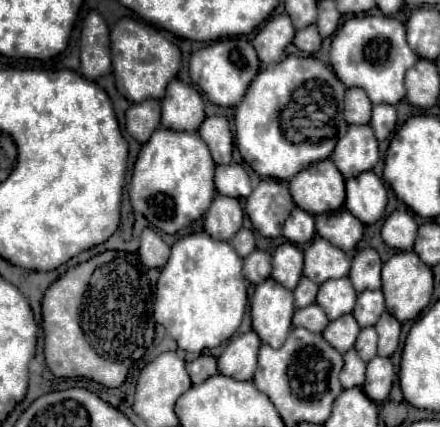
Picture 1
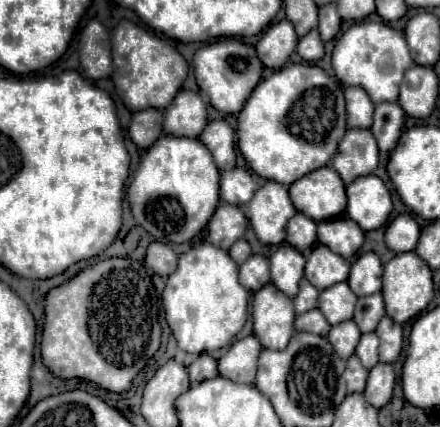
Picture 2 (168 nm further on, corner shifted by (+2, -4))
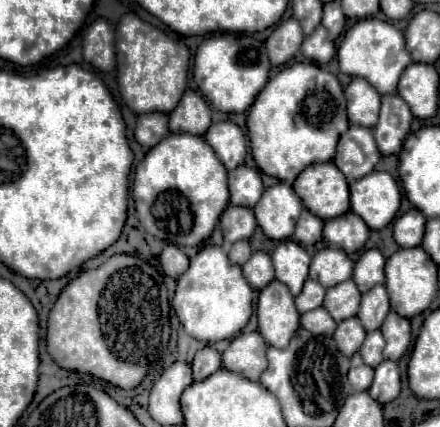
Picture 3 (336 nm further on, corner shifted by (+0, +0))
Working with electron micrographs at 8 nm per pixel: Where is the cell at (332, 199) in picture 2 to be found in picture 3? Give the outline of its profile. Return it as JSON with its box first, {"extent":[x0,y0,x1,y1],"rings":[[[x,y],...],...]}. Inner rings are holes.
{"extent":[293,162,349,220],"rings":[[[333,162],[307,166],[293,182],[293,190],[305,208],[321,220],[349,212],[349,186]]]}

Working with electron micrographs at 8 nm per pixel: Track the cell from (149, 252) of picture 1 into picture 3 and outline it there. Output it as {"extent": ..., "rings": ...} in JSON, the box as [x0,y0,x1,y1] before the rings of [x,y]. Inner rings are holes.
{"extent":[159,244,189,278],"rings":[[[167,244],[159,256],[159,262],[163,266],[165,276],[169,278],[179,278],[187,268],[189,268],[189,258],[173,244]]]}

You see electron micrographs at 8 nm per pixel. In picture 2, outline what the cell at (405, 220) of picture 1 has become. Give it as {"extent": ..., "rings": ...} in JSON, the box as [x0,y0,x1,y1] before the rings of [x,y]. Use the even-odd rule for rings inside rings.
{"extent":[385,214,419,252],"rings":[[[399,214],[385,230],[385,242],[393,252],[415,250],[419,240],[419,224],[411,214]]]}

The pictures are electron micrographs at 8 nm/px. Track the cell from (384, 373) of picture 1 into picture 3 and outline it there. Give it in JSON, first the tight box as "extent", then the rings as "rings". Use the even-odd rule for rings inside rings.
{"extent":[369,360,401,404],"rings":[[[383,360],[375,368],[375,380],[373,386],[369,388],[371,398],[381,404],[387,404],[399,396],[399,390],[401,390],[401,376],[399,376],[397,362]]]}

